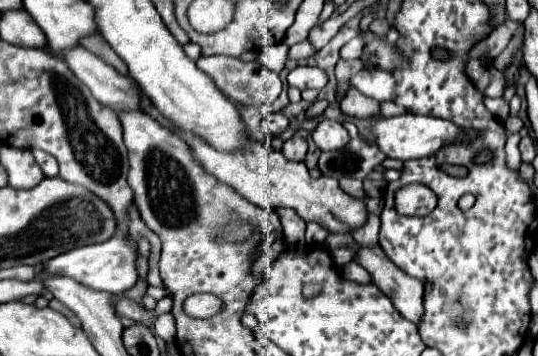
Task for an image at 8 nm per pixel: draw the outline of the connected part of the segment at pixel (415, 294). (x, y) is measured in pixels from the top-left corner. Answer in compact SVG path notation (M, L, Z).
M359 246L357 262L373 276L373 284L381 288L391 300L393 306L411 322L421 320L421 300L423 300L423 284L421 280L413 280L405 272L401 272L383 252L381 246L365 248Z

